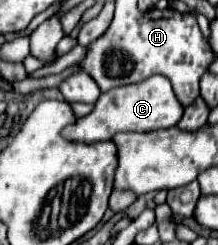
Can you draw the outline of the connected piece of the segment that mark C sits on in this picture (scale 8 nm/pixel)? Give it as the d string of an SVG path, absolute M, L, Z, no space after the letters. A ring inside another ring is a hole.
M150 77L148 81L136 83L136 85L124 85L110 89L100 95L94 109L78 117L72 125L68 125L62 135L68 141L74 143L96 143L96 141L108 141L112 135L120 131L154 131L154 129L168 129L174 127L184 113L184 107L176 101L176 95L172 93L170 81L166 77Z

